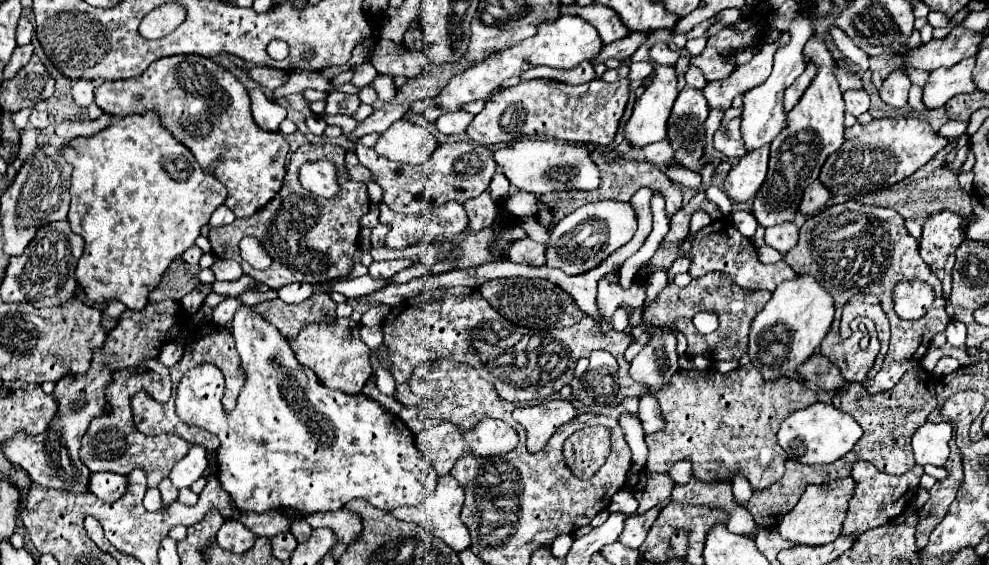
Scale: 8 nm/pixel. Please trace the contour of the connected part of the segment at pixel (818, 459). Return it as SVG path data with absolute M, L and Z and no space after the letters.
M814 403L810 407L794 411L786 417L778 431L778 443L788 453L790 459L796 459L804 465L818 465L818 463L832 463L852 451L856 441L862 437L862 429L858 427L856 419L848 413L836 409L828 403Z

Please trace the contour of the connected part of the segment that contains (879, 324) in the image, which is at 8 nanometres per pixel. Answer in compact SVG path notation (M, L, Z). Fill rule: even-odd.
M858 293L858 295L854 295L843 307L840 320L840 334L843 339L851 335L850 322L859 315L864 315L864 317L872 319L876 323L876 329L878 329L878 339L881 344L881 349L876 357L876 361L874 361L874 367L868 373L868 379L872 379L880 371L880 367L882 367L882 362L888 351L890 325L888 319L886 319L886 315L884 315L884 311L882 311L882 307L880 307L880 301L874 295Z

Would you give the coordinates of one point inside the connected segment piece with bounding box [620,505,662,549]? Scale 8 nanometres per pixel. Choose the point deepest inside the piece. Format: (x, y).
(636, 526)

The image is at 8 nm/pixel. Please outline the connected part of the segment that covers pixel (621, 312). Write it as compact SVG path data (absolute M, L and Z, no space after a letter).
M618 307L618 309L614 311L614 315L610 317L610 325L612 325L612 329L616 329L616 331L624 331L624 329L628 327L628 313L626 313L624 307Z

